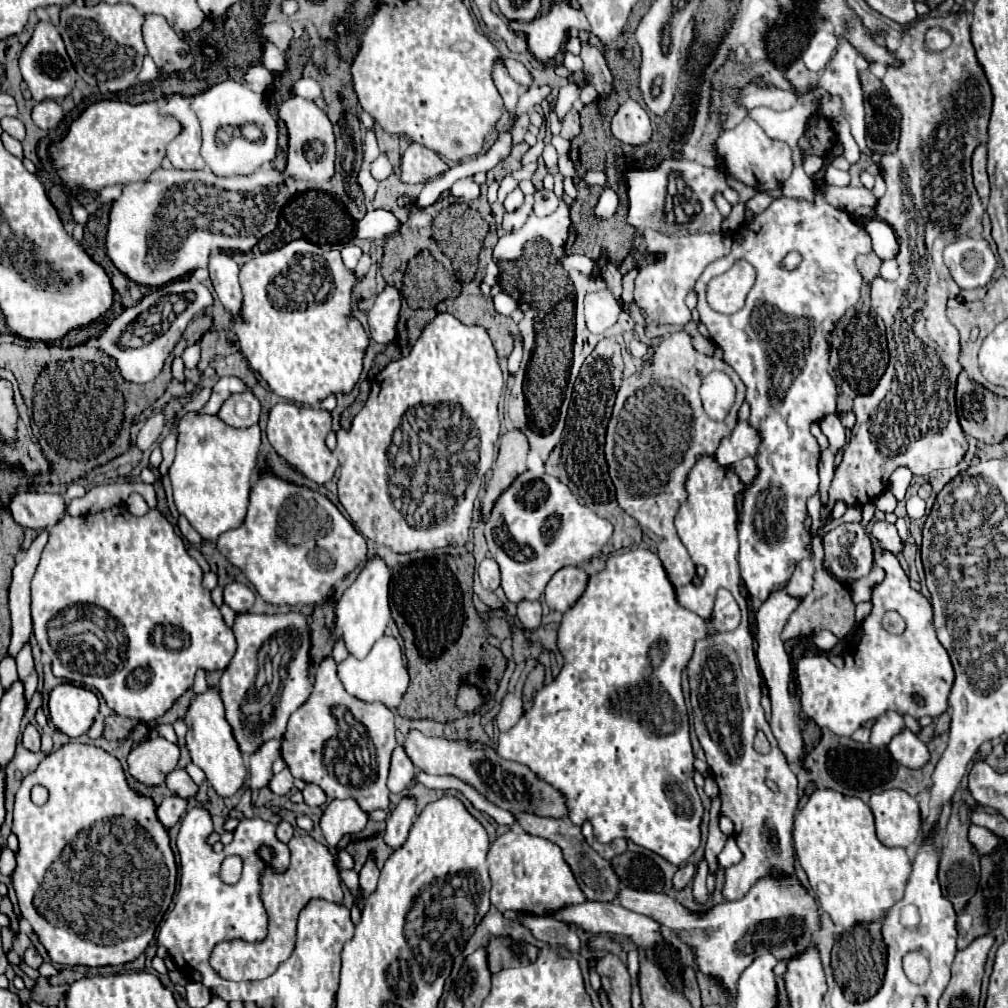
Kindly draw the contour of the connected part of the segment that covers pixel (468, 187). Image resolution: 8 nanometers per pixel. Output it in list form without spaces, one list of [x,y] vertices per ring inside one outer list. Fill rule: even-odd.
[[[465,177],[465,179],[459,179],[453,187],[451,187],[451,195],[463,199],[463,201],[471,201],[479,195],[479,185],[473,183],[471,177]]]

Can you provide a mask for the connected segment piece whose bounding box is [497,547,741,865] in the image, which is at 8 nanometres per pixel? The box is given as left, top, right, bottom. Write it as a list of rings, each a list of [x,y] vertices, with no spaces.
[[[639,547],[639,549],[629,549],[625,553],[609,555],[605,569],[589,577],[589,585],[587,585],[585,593],[579,597],[579,601],[571,609],[567,609],[563,613],[563,619],[561,619],[561,625],[557,631],[557,647],[565,659],[563,669],[549,685],[543,685],[537,691],[531,711],[525,711],[523,717],[519,719],[519,723],[509,733],[499,735],[497,753],[505,759],[513,759],[513,761],[527,765],[529,769],[533,769],[533,773],[537,773],[537,777],[549,781],[551,785],[557,785],[557,789],[561,789],[561,793],[565,793],[565,799],[569,801],[569,821],[575,825],[583,825],[585,821],[591,821],[595,837],[601,843],[609,843],[615,837],[625,837],[625,839],[631,839],[633,843],[661,855],[663,859],[667,859],[673,865],[683,865],[683,861],[689,859],[701,843],[699,825],[701,825],[701,817],[703,817],[703,805],[701,805],[701,799],[693,785],[693,749],[691,749],[691,741],[689,741],[689,721],[687,721],[687,709],[685,709],[683,691],[681,691],[681,673],[687,667],[687,663],[693,655],[693,647],[699,639],[705,639],[715,633],[733,631],[733,629],[737,629],[739,619],[741,619],[739,607],[727,589],[721,589],[717,593],[715,607],[713,607],[713,613],[709,619],[703,619],[697,613],[681,607],[675,599],[673,585],[667,579],[667,573],[665,573],[659,557],[655,553],[651,553],[649,549]]]

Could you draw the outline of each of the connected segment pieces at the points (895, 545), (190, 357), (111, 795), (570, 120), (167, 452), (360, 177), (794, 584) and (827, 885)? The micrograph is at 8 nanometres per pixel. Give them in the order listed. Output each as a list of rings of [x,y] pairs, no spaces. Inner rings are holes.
[[[875,521],[873,523],[873,535],[881,541],[881,547],[891,551],[891,553],[901,553],[903,551],[903,541],[895,529],[893,523],[887,523],[887,521]]]
[[[199,341],[197,343],[193,343],[193,345],[189,345],[187,349],[185,349],[185,353],[183,353],[183,361],[185,361],[185,367],[195,367],[197,363],[199,363],[199,353],[201,353],[201,349],[199,349]]]
[[[67,743],[49,753],[39,767],[23,779],[15,795],[13,833],[19,839],[19,851],[15,853],[17,867],[11,881],[19,909],[53,963],[71,967],[123,965],[147,949],[171,905],[177,865],[169,847],[169,835],[157,821],[153,801],[129,789],[123,767],[113,755],[81,743]],[[35,785],[43,785],[49,791],[49,799],[41,807],[29,799],[29,791]]]
[[[569,111],[569,115],[565,117],[565,121],[563,121],[563,129],[561,129],[561,137],[563,139],[567,139],[567,141],[571,141],[571,139],[575,139],[577,135],[579,135],[579,131],[581,131],[581,127],[579,127],[579,113],[577,111]]]
[[[173,431],[173,433],[169,433],[169,435],[161,441],[161,453],[163,453],[163,461],[161,461],[161,465],[159,465],[159,473],[161,473],[161,477],[165,477],[165,475],[167,475],[167,471],[169,471],[171,463],[173,463],[175,443],[177,443],[177,435],[175,435],[175,431]]]
[[[364,164],[360,171],[357,173],[356,180],[359,187],[363,189],[365,201],[371,203],[373,197],[375,197],[375,191],[377,191],[377,181],[371,177],[370,166]]]
[[[805,557],[803,561],[799,561],[795,565],[795,571],[791,575],[791,579],[785,583],[785,589],[789,595],[795,597],[805,597],[805,593],[809,593],[809,589],[813,589],[813,557]]]
[[[815,789],[807,799],[807,803],[795,815],[793,841],[795,841],[795,853],[799,857],[799,865],[807,873],[809,885],[817,893],[823,911],[831,915],[833,923],[851,927],[855,923],[879,921],[883,911],[891,909],[903,897],[903,889],[911,871],[909,857],[905,849],[899,847],[891,849],[877,841],[873,813],[869,805],[863,803],[859,797],[849,797],[835,789]]]

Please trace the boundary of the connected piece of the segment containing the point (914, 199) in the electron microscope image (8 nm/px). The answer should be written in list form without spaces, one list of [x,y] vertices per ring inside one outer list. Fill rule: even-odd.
[[[957,11],[957,13],[947,13],[945,17],[921,17],[917,19],[915,23],[911,23],[909,27],[905,27],[903,31],[903,37],[901,37],[901,43],[899,47],[893,51],[893,57],[899,61],[899,65],[889,65],[885,69],[885,75],[881,77],[881,83],[887,87],[887,93],[889,93],[889,99],[891,99],[891,105],[899,111],[901,119],[899,119],[899,129],[901,129],[901,135],[899,135],[899,143],[897,143],[897,149],[893,153],[883,153],[881,155],[881,161],[879,161],[879,169],[881,169],[881,175],[887,183],[887,191],[885,195],[877,201],[877,207],[875,207],[875,215],[889,223],[897,235],[897,241],[901,245],[901,251],[897,255],[897,263],[899,263],[899,279],[895,281],[887,281],[883,277],[875,277],[873,279],[873,285],[871,285],[871,303],[873,303],[873,309],[875,313],[885,321],[885,327],[887,327],[887,345],[889,345],[889,365],[877,385],[877,389],[873,389],[873,393],[865,395],[865,397],[857,397],[855,403],[853,403],[853,413],[857,417],[853,429],[851,429],[851,439],[849,443],[845,445],[843,449],[843,461],[841,465],[837,465],[835,469],[835,475],[833,475],[833,481],[829,485],[829,503],[827,505],[821,505],[821,521],[829,517],[829,511],[833,509],[833,505],[837,501],[845,501],[849,507],[859,507],[859,505],[865,505],[865,503],[871,503],[881,491],[887,489],[889,485],[889,477],[891,473],[899,467],[899,465],[907,465],[913,473],[917,475],[929,475],[931,471],[937,471],[937,469],[945,469],[945,467],[953,467],[957,465],[963,455],[965,455],[965,449],[967,449],[967,441],[965,441],[965,435],[959,427],[959,421],[957,421],[957,409],[955,409],[955,381],[957,381],[957,375],[961,371],[961,365],[959,365],[959,331],[955,325],[949,323],[947,319],[947,299],[949,297],[955,297],[959,293],[959,287],[957,283],[953,281],[947,265],[943,263],[943,247],[949,243],[949,241],[955,241],[957,237],[963,237],[967,235],[977,223],[979,219],[983,217],[983,205],[981,205],[981,199],[973,187],[973,177],[971,177],[971,155],[975,151],[975,147],[979,143],[987,143],[987,127],[989,127],[989,117],[991,117],[991,107],[993,107],[993,93],[991,93],[991,87],[989,87],[989,81],[985,77],[985,71],[975,55],[975,47],[971,43],[971,31],[969,31],[969,21],[967,21],[967,15],[965,11]],[[929,27],[943,27],[943,29],[949,29],[949,33],[953,35],[953,43],[941,51],[941,53],[927,53],[925,47],[923,47],[923,37],[925,37],[925,31]]]

